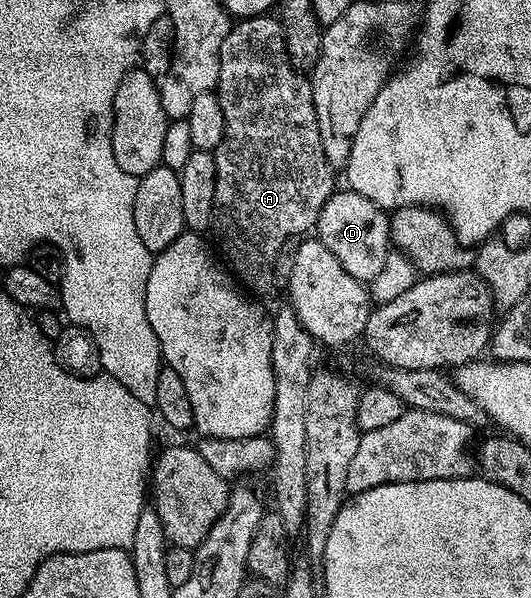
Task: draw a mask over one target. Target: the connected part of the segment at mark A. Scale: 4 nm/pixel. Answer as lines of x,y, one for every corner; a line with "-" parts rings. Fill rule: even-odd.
278,16
245,17
232,24
225,43
221,43
217,96
225,115
225,135
213,151
217,167
213,234
223,248
222,256
230,272
256,298
263,299
266,293
276,292
274,267
286,242
314,230
321,209
337,189
336,170
325,159
325,147
321,143
310,80
290,62
287,39

